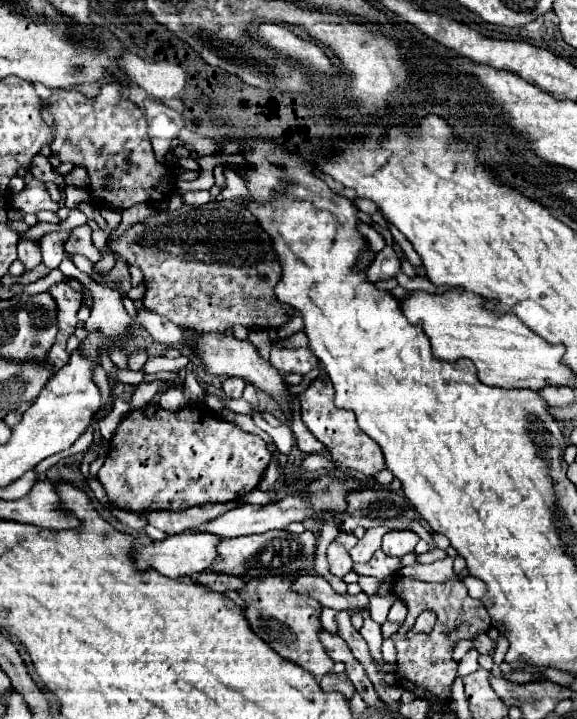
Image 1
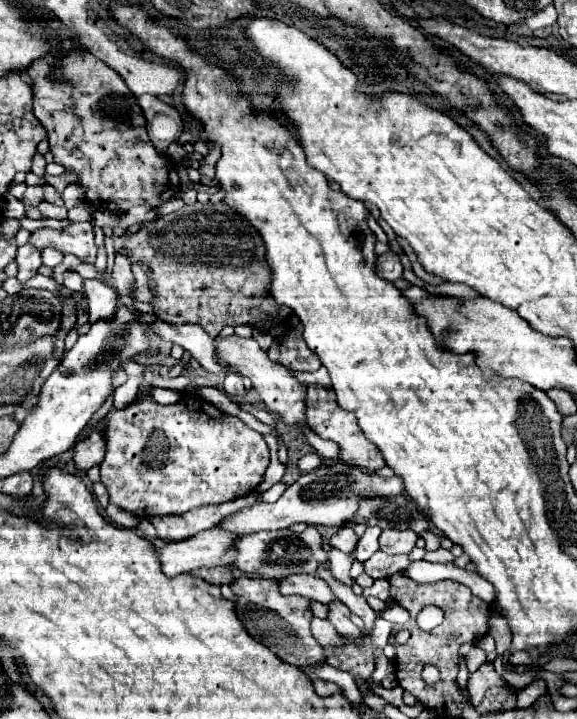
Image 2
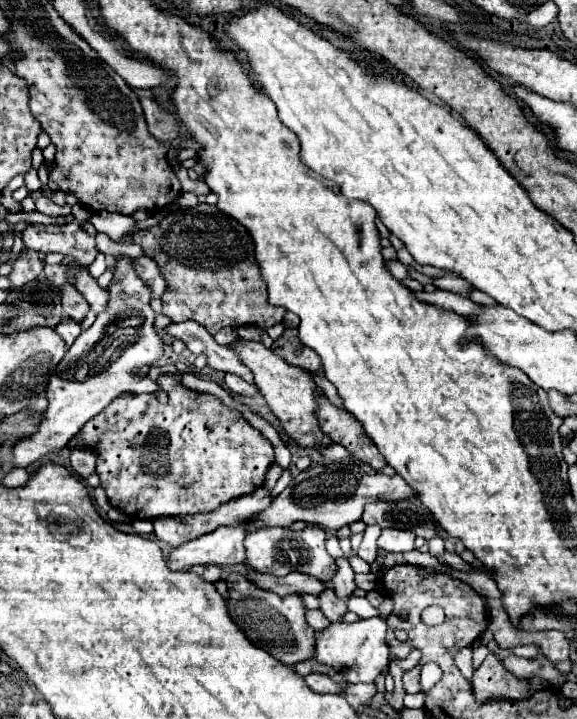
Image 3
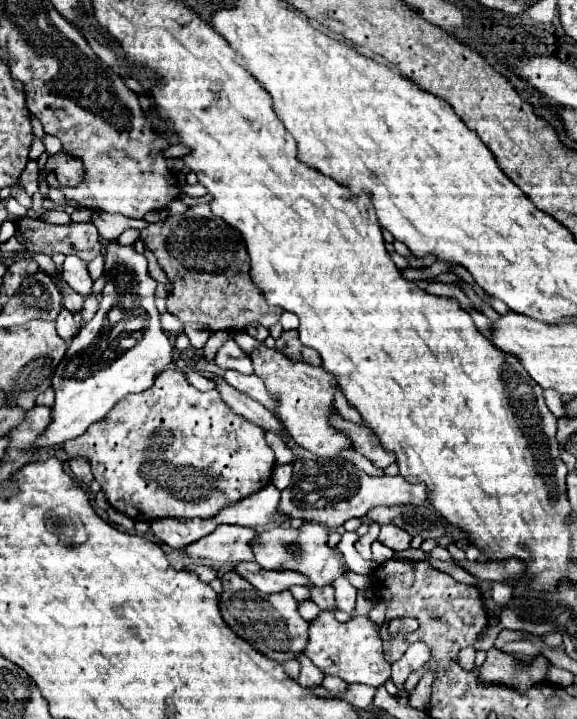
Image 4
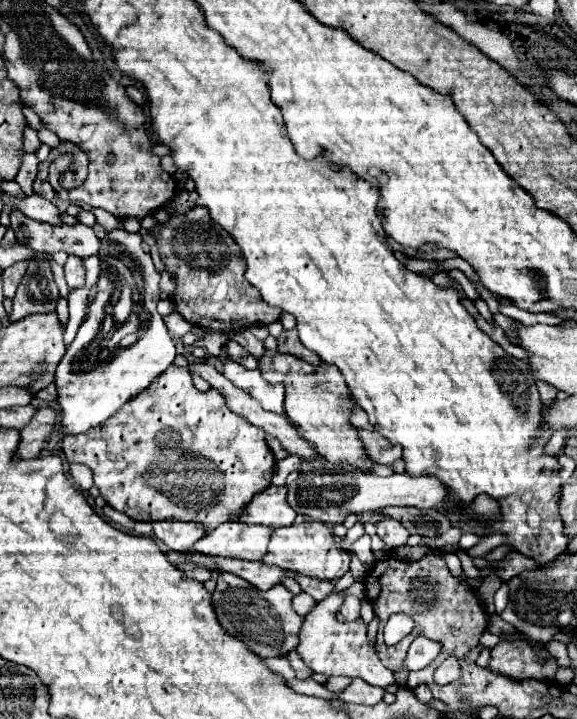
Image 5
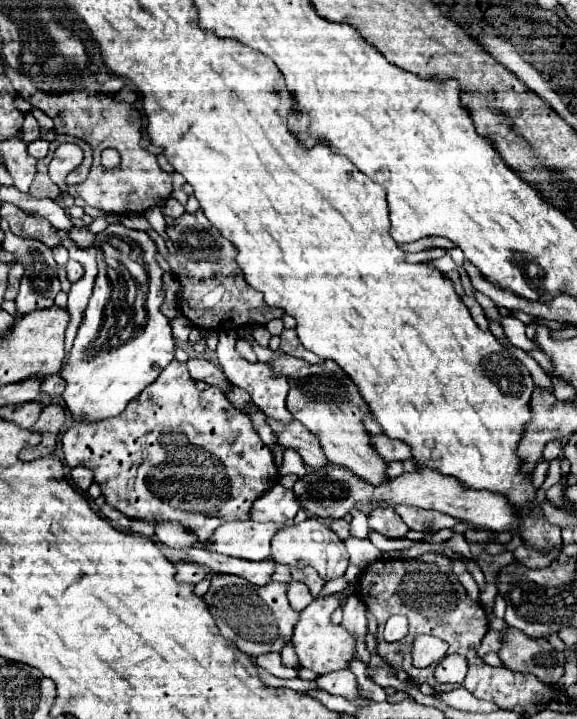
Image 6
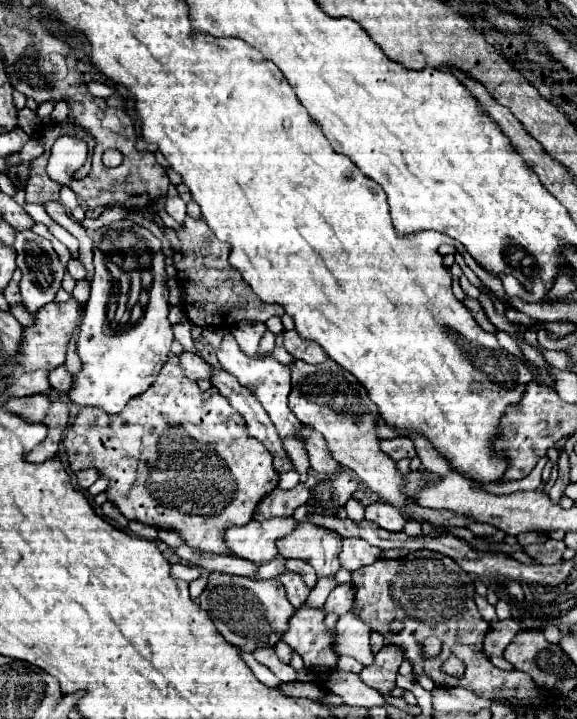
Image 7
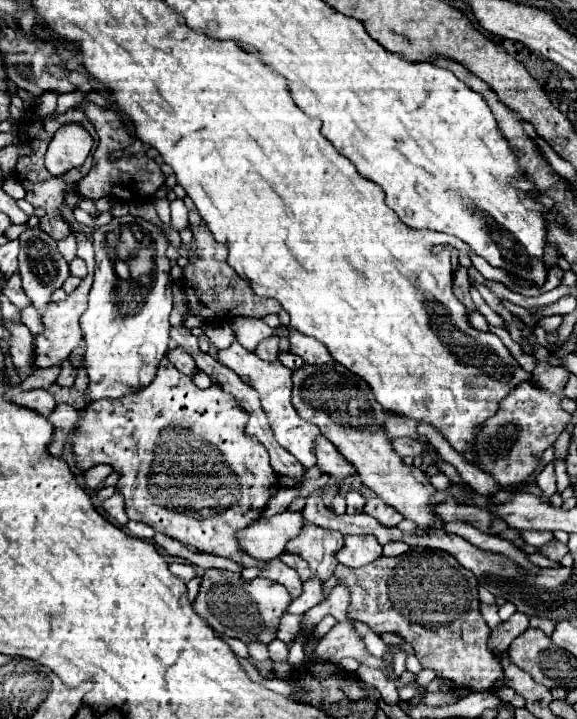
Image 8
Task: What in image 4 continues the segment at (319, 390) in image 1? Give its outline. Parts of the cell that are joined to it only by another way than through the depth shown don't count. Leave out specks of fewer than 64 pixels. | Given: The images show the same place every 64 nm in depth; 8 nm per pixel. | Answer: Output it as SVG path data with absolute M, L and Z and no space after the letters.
M336 414L336 426L340 426L340 430L344 430L348 434L348 438L352 438L352 444L356 446L356 452L360 452L368 460L372 460L378 468L386 468L396 460L392 452L382 448L378 436L368 426L352 424L352 422L344 420L340 414Z

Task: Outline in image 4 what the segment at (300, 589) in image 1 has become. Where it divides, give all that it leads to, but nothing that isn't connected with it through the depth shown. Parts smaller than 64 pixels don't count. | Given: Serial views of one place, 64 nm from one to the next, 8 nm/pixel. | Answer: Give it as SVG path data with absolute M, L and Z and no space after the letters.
M240 562L234 566L234 572L246 578L256 590L264 594L288 590L292 584L300 584L300 586L310 584L308 578L304 578L302 574L296 574L292 570L266 570L260 568L256 562Z

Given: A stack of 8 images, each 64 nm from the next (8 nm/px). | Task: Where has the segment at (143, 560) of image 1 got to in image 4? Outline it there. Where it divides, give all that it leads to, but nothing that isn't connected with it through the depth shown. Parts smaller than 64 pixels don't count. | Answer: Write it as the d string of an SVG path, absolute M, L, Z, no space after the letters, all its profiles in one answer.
M220 524L216 530L196 542L192 542L186 552L192 558L208 558L224 564L248 562L254 560L254 552L250 540L254 540L258 532L254 528Z

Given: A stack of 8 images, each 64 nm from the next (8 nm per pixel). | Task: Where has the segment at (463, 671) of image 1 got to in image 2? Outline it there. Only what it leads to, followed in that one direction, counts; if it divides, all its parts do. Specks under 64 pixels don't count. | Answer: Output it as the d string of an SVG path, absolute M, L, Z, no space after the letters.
M472 648L472 650L466 654L466 658L468 658L468 668L470 668L470 672L474 672L474 670L486 660L486 652L484 652L482 648Z

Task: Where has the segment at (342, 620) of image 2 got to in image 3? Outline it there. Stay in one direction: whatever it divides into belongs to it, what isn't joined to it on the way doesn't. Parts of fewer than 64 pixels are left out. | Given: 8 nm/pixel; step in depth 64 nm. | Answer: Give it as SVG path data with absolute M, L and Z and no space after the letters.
M328 586L322 594L318 594L318 602L320 602L320 610L324 612L324 616L328 620L334 620L334 622L340 622L342 616L348 612L346 604L340 602L334 594L334 590Z

